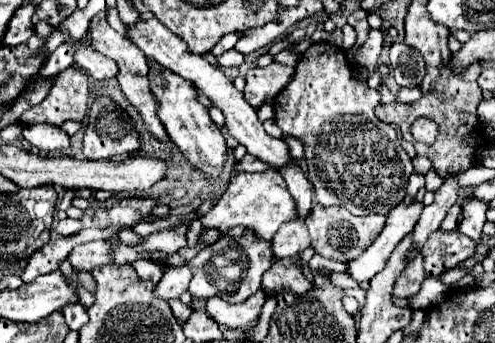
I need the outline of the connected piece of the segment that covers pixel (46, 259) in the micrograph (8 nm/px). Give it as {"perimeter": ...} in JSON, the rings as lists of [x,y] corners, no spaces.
{"perimeter":[[[83,228],[81,232],[73,234],[73,236],[67,236],[67,238],[57,238],[53,242],[49,242],[47,246],[39,248],[31,258],[29,258],[29,264],[27,268],[23,270],[21,278],[23,282],[33,282],[37,276],[41,274],[47,274],[47,272],[53,272],[53,270],[59,270],[59,264],[67,258],[67,254],[79,246],[79,244],[85,244],[85,242],[91,242],[91,240],[103,240],[103,238],[109,238],[109,234],[113,234],[115,230],[101,230],[101,228]]]}

